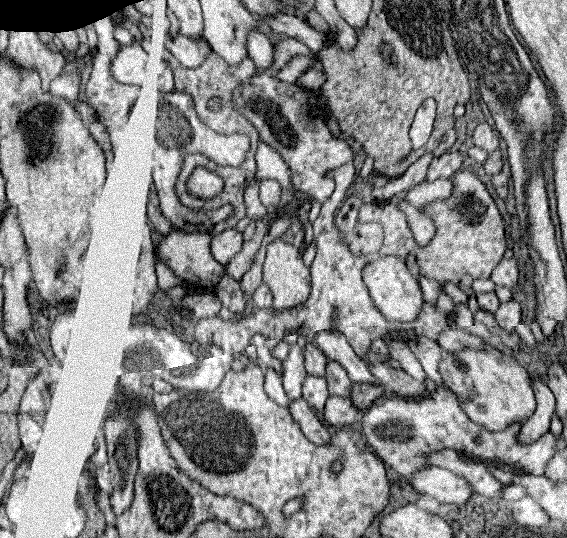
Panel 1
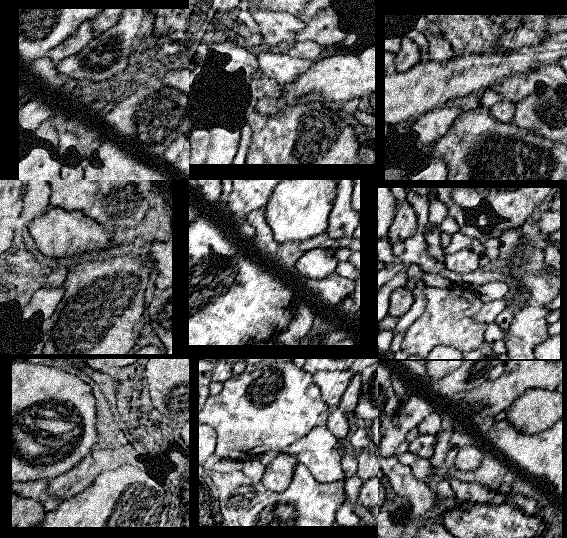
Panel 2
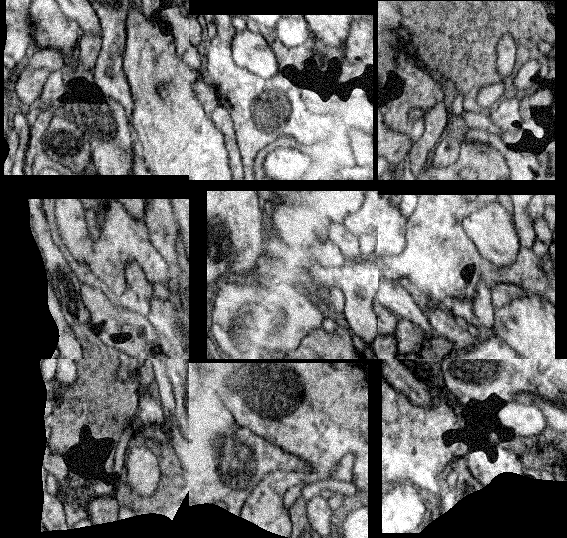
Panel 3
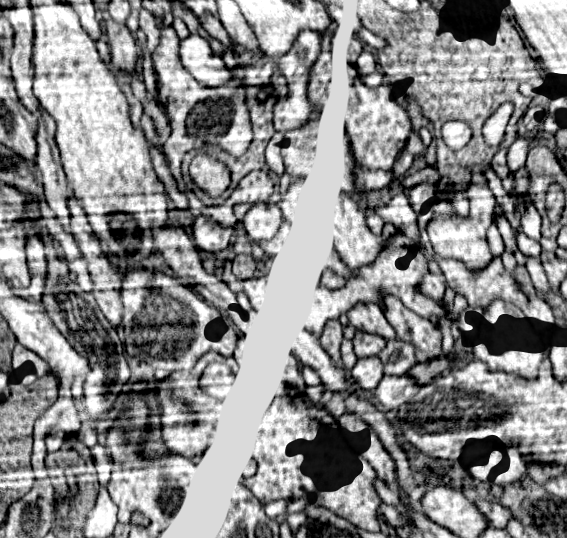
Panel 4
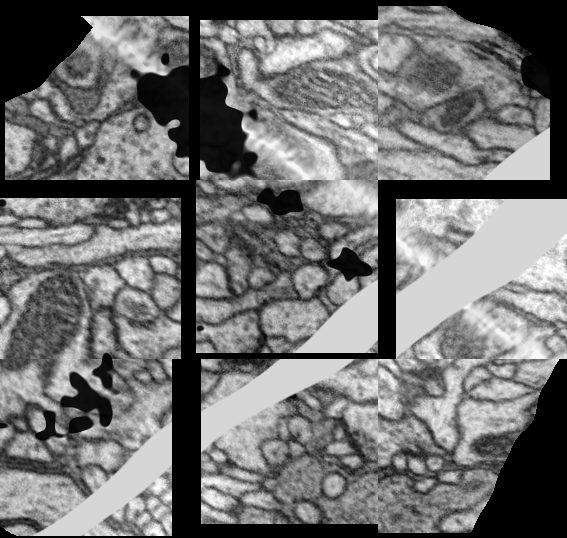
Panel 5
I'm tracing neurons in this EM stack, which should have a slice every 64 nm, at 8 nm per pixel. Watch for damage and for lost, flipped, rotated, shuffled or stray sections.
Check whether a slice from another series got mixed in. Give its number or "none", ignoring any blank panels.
2

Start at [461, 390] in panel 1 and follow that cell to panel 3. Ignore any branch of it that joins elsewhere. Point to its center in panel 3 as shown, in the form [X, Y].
[534, 326]

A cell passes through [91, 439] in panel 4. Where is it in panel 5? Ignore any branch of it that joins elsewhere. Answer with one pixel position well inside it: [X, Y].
[229, 36]

